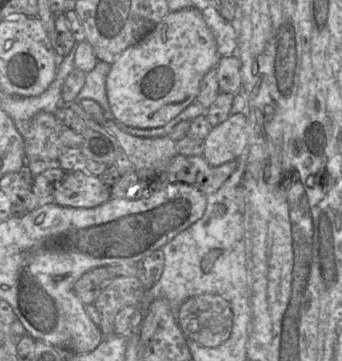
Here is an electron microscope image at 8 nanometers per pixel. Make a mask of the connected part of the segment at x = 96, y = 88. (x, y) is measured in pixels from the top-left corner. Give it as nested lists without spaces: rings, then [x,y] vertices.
[[[98,61],[95,68],[86,73],[85,84],[79,92],[76,102],[83,99],[94,100],[102,107],[106,120],[115,120],[106,93],[106,79],[110,69],[111,64]]]

